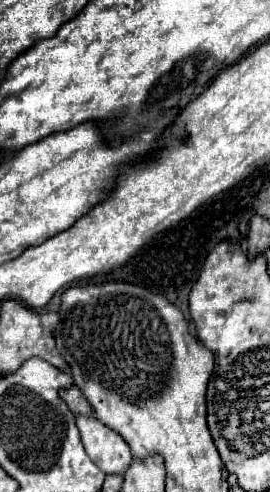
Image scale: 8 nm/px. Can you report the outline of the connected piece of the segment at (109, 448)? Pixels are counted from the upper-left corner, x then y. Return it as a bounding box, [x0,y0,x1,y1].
[76,415,132,473]

